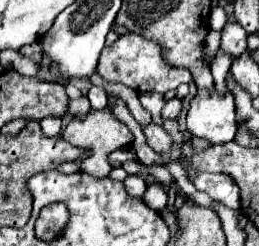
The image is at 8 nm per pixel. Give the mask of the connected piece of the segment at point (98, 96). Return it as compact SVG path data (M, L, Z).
M92 86L87 94L91 108L94 110L102 110L108 105L108 96L104 88Z

